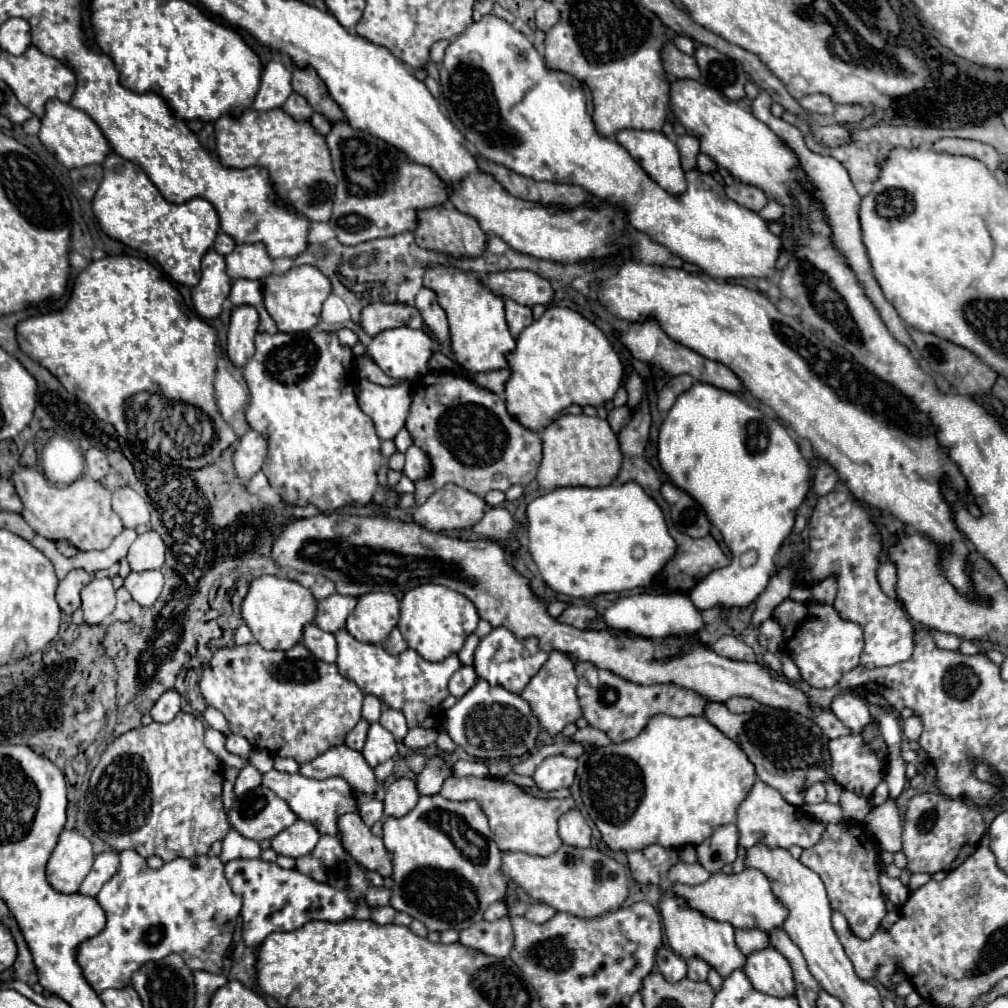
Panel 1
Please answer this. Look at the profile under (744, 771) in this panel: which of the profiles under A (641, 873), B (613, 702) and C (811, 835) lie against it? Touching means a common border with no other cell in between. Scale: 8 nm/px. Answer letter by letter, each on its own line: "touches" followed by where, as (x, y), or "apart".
A: touches (649, 845)
B: touches (650, 718)
C: touches (743, 800)

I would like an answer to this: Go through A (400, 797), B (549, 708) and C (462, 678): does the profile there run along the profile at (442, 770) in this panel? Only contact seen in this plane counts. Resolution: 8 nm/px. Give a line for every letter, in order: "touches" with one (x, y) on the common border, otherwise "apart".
A: touches (416, 788)
B: apart
C: apart

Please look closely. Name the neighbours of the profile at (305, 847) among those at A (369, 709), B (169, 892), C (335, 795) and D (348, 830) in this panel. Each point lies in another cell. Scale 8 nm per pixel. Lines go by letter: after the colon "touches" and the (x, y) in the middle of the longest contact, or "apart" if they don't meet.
A: apart
B: apart
C: touches (311, 824)
D: apart

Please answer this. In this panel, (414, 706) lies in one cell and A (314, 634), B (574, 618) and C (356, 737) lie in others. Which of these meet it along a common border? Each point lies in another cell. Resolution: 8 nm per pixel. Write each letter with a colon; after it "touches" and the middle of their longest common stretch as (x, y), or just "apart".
A: touches (336, 647)
B: apart
C: apart

